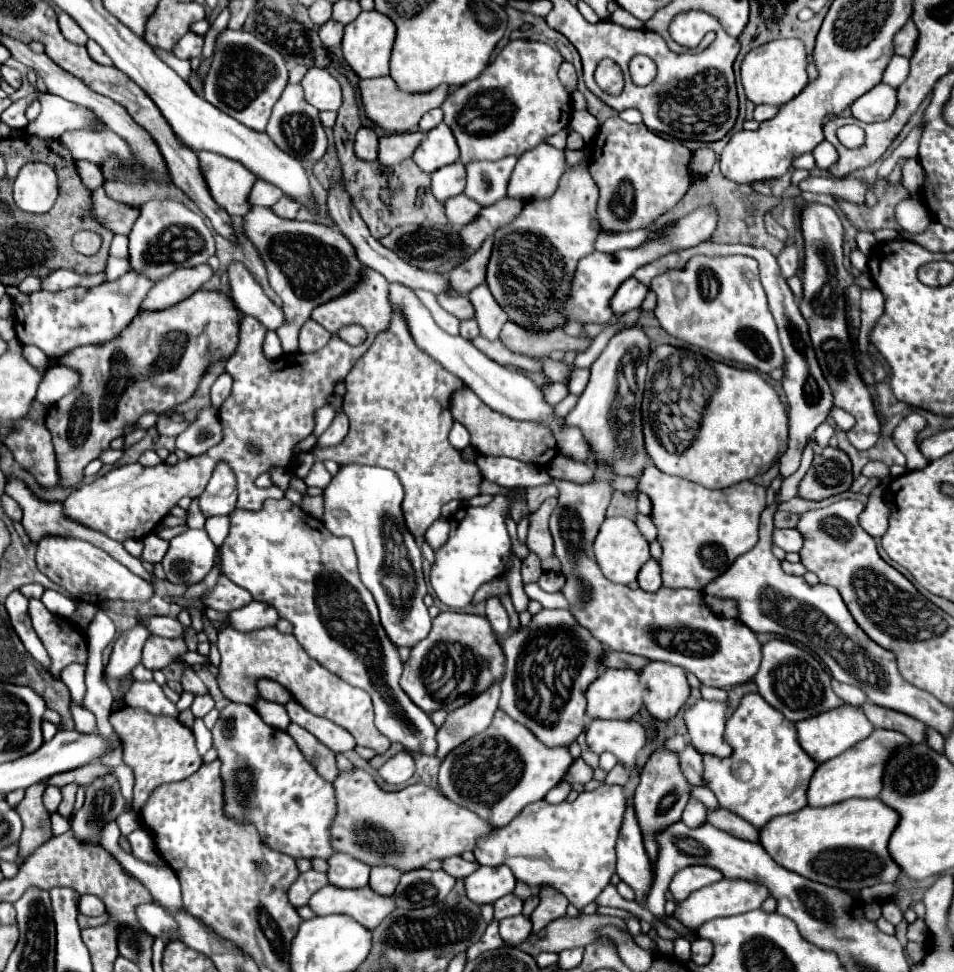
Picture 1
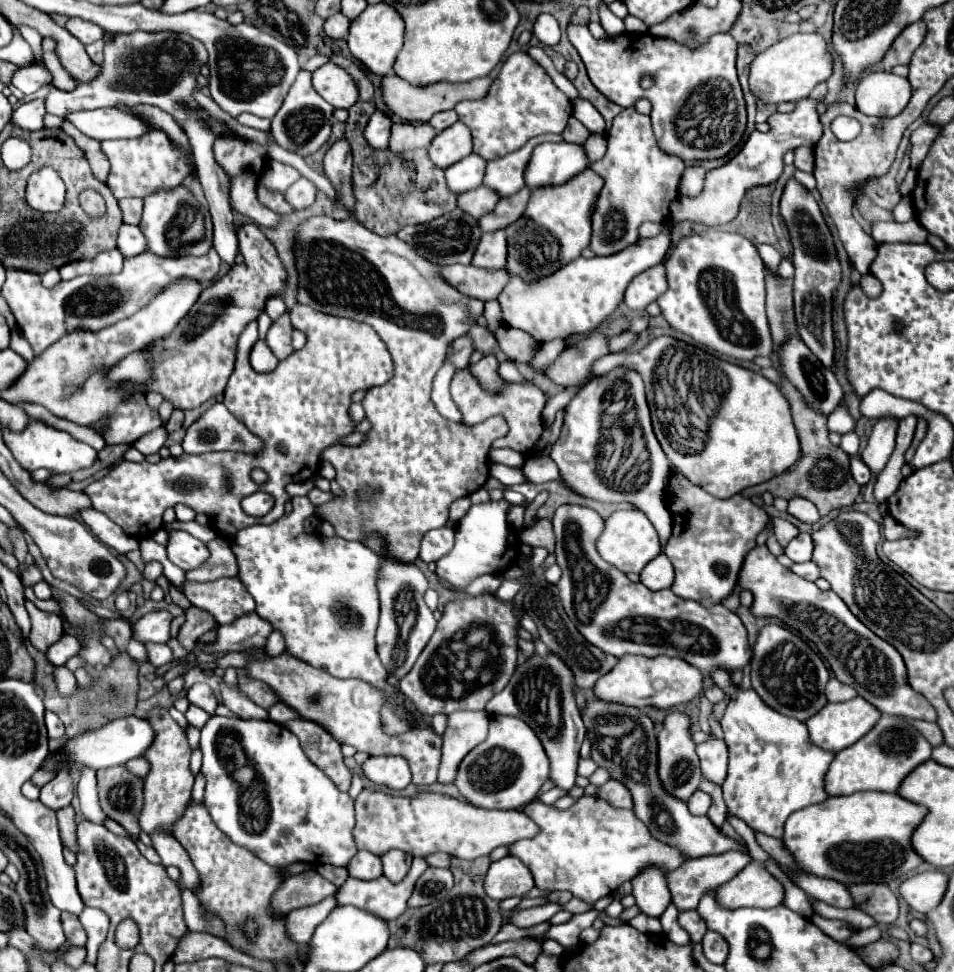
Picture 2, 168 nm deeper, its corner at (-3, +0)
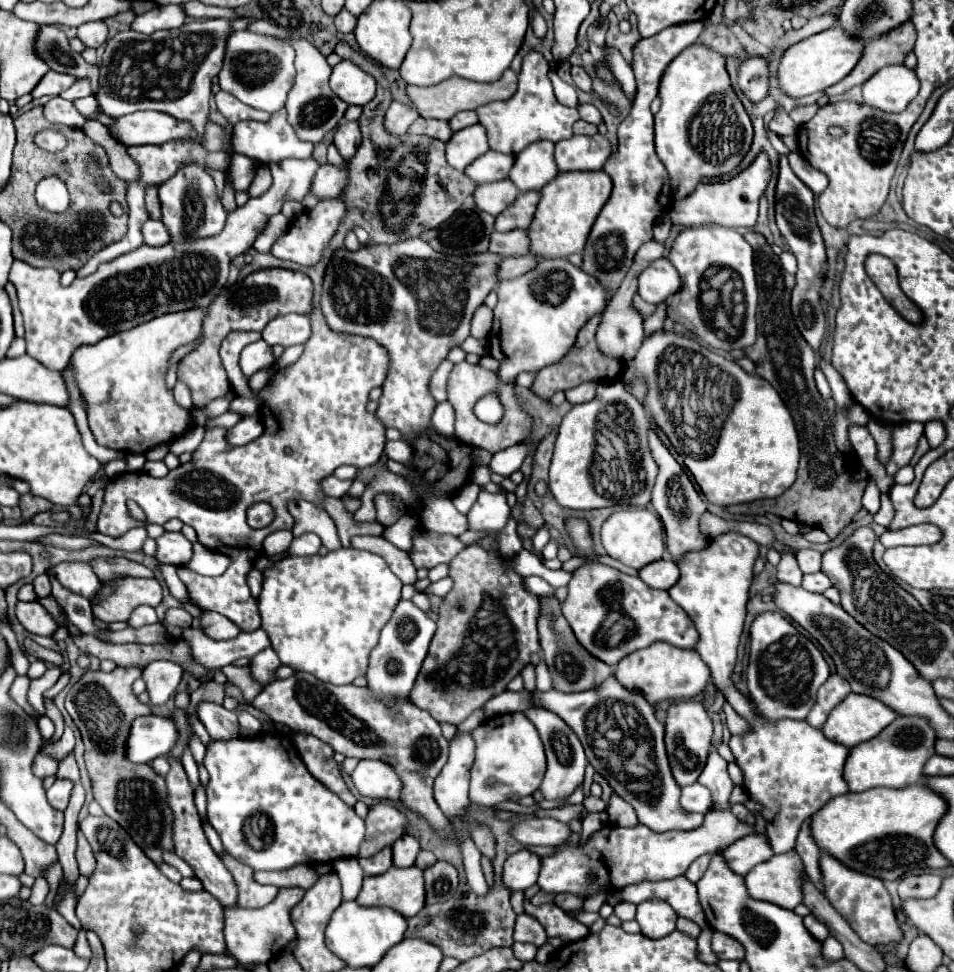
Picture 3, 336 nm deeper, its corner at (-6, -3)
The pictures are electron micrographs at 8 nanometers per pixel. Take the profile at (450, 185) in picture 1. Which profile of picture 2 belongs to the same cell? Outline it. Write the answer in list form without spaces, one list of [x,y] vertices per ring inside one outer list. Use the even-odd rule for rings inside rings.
[[[470,153],[456,165],[446,167],[444,175],[446,175],[448,189],[452,189],[452,193],[464,193],[480,187],[484,177],[484,165],[486,161],[482,157],[478,157],[476,153]]]

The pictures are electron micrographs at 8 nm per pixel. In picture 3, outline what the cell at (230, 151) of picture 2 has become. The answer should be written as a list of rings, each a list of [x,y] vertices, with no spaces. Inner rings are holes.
[[[281,108],[281,112],[273,112],[267,122],[237,122],[233,126],[233,152],[251,156],[263,164],[267,162],[279,162],[283,158],[309,158],[313,152],[313,144],[307,144],[295,136],[295,130],[291,124],[287,124],[287,112]]]

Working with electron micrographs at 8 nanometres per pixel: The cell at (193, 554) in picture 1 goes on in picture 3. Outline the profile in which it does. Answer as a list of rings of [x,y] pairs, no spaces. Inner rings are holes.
[[[165,532],[155,542],[157,542],[155,558],[163,564],[181,566],[187,564],[193,556],[193,546],[181,532]]]

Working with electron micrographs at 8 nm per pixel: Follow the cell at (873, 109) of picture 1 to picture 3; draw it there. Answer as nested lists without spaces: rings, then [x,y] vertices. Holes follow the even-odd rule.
[[[893,64],[875,72],[863,84],[865,104],[885,112],[901,112],[917,96],[919,80],[915,70],[905,64]]]

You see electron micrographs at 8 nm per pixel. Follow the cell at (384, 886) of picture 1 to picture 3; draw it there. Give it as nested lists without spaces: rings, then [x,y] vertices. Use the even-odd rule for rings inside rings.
[[[407,834],[401,836],[393,844],[393,866],[397,868],[409,868],[415,864],[415,856],[419,854],[419,842],[415,836]]]

